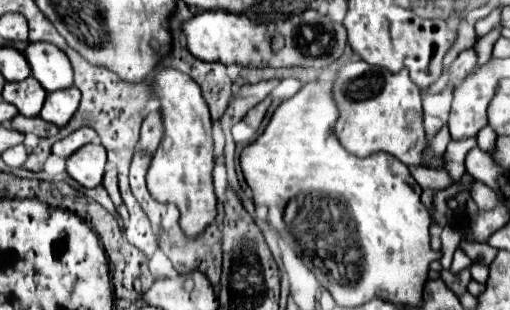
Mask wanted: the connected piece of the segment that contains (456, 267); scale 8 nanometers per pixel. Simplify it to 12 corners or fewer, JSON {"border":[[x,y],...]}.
{"border":[[455,250],[451,272],[459,274],[473,262],[461,252]]}

